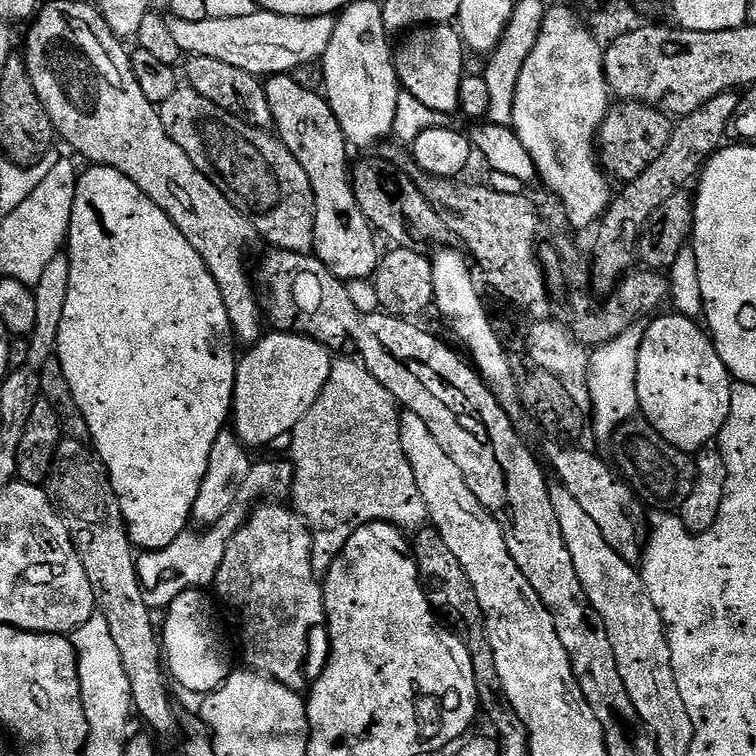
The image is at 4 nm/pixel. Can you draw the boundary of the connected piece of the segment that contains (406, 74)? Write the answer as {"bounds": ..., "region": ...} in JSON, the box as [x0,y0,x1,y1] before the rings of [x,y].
{"bounds":[394,23,464,112],"region":[[[451,23],[417,27],[403,37],[404,45],[394,52],[400,87],[432,112],[460,112],[460,84],[464,81],[464,39]]]}

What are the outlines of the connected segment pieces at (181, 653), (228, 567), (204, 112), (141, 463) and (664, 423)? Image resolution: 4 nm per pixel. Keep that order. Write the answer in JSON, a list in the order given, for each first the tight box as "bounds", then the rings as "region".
[{"bounds":[162,590,233,694],"region":[[[200,590],[178,594],[178,598],[174,598],[174,602],[169,604],[163,613],[164,624],[162,620],[162,652],[166,657],[167,671],[171,679],[175,683],[177,680],[186,691],[200,692],[199,694],[207,694],[221,688],[224,679],[230,675],[230,669],[233,667],[232,660],[228,657],[228,644],[224,641],[224,632],[216,621],[217,605],[215,603],[212,605],[204,595],[205,593]]]},{"bounds":[214,502,326,693],"region":[[[264,502],[259,506],[251,509],[250,515],[245,520],[244,525],[234,534],[234,538],[230,542],[230,546],[226,546],[226,558],[222,558],[222,566],[218,566],[218,574],[214,581],[214,589],[220,595],[219,603],[229,608],[234,615],[240,619],[240,640],[244,643],[244,660],[249,669],[253,672],[261,673],[265,676],[270,676],[282,686],[286,686],[290,690],[298,693],[303,693],[306,688],[306,680],[304,684],[304,663],[308,660],[308,639],[312,636],[312,631],[316,627],[323,625],[326,620],[324,611],[324,589],[321,581],[318,579],[315,570],[312,568],[312,532],[308,528],[308,521],[300,515],[299,512],[291,507],[285,506],[280,502]]]},{"bounds":[158,87,314,252],"region":[[[177,87],[166,102],[158,105],[162,126],[182,150],[226,194],[243,216],[255,226],[259,239],[269,240],[273,249],[281,252],[313,251],[314,190],[302,162],[271,131],[255,128],[245,120],[231,116],[226,110],[214,106],[210,98],[202,98],[194,89]]]},{"bounds":[56,166,238,552],"region":[[[88,166],[85,169],[85,172],[83,169],[78,176],[74,210],[66,241],[66,255],[70,262],[70,294],[66,294],[66,310],[62,310],[56,356],[66,374],[66,382],[70,382],[70,394],[86,418],[91,447],[108,471],[112,488],[120,500],[128,537],[137,549],[157,552],[158,549],[174,543],[192,520],[194,498],[198,498],[202,478],[206,478],[210,449],[214,447],[218,434],[225,431],[230,420],[238,359],[237,345],[232,335],[232,323],[226,314],[226,302],[222,302],[222,290],[218,290],[218,282],[214,282],[206,262],[198,258],[198,250],[194,250],[194,246],[190,246],[190,242],[182,238],[182,230],[178,230],[178,226],[174,226],[174,222],[170,222],[170,218],[166,218],[166,214],[158,210],[158,206],[154,206],[154,202],[150,202],[146,194],[142,194],[142,190],[138,190],[138,186],[134,186],[134,182],[126,178],[126,174],[99,166]]]},{"bounds":[636,314,734,454],"region":[[[669,314],[669,316],[657,315],[651,325],[644,329],[642,346],[638,350],[638,378],[636,389],[638,390],[638,402],[640,403],[639,415],[647,420],[670,446],[689,454],[699,453],[707,449],[708,444],[719,437],[722,426],[730,414],[730,402],[734,381],[728,375],[722,358],[718,358],[718,350],[712,345],[711,335],[697,321]]]}]

